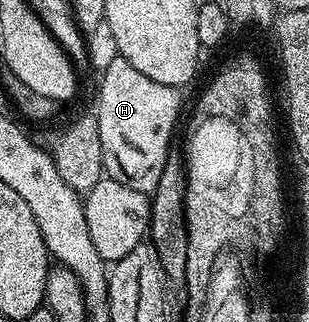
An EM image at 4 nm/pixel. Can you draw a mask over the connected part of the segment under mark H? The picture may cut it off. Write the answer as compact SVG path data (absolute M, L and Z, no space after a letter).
M113 57L100 75L100 92L96 95L94 114L98 121L98 133L102 137L102 161L109 179L116 179L130 189L151 193L162 177L162 165L166 165L169 147L173 146L172 134L176 131L176 118L180 115L180 95L177 88L150 81L146 73L134 69L130 61Z

